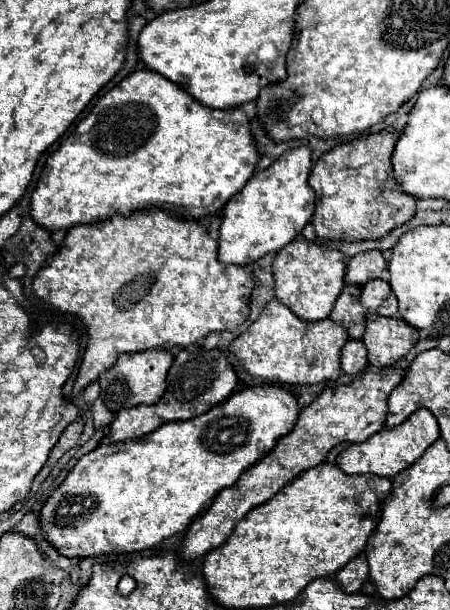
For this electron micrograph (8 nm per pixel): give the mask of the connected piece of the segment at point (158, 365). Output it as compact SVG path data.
M144 350L134 354L120 354L114 368L100 374L100 398L108 410L120 412L124 408L134 408L140 404L154 404L166 390L166 374L174 356L166 350Z

